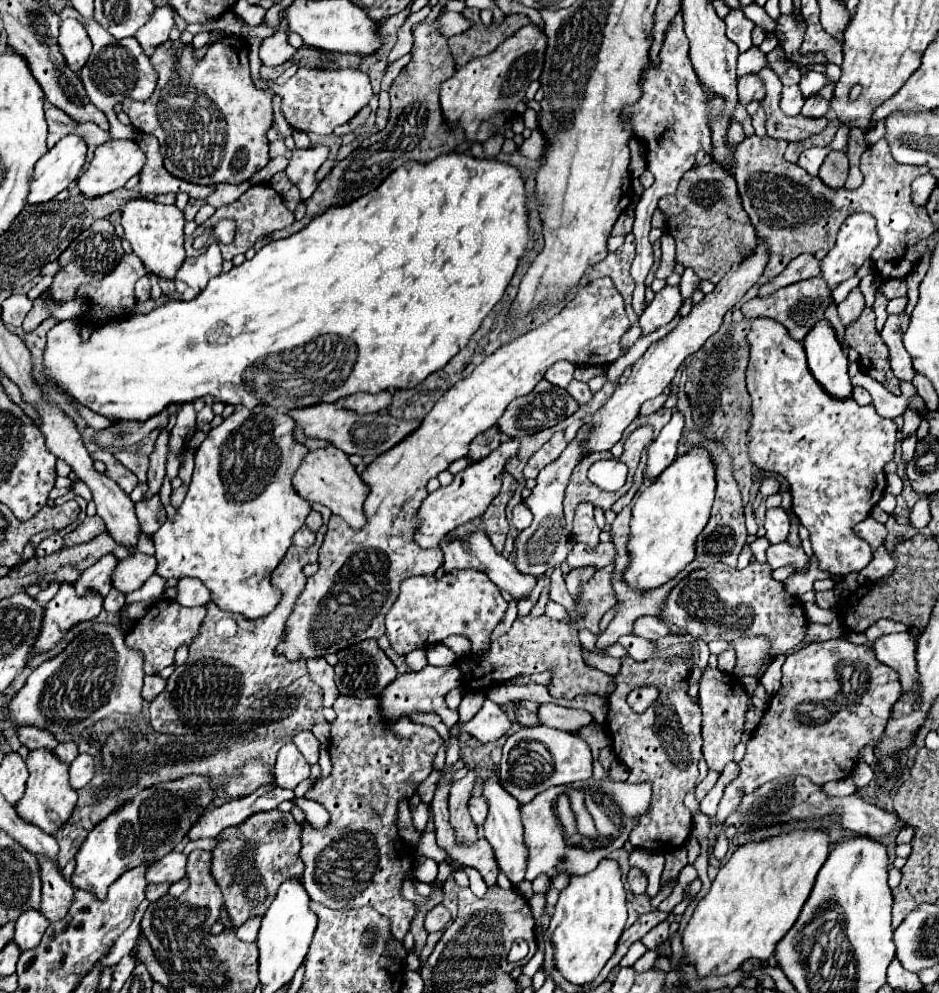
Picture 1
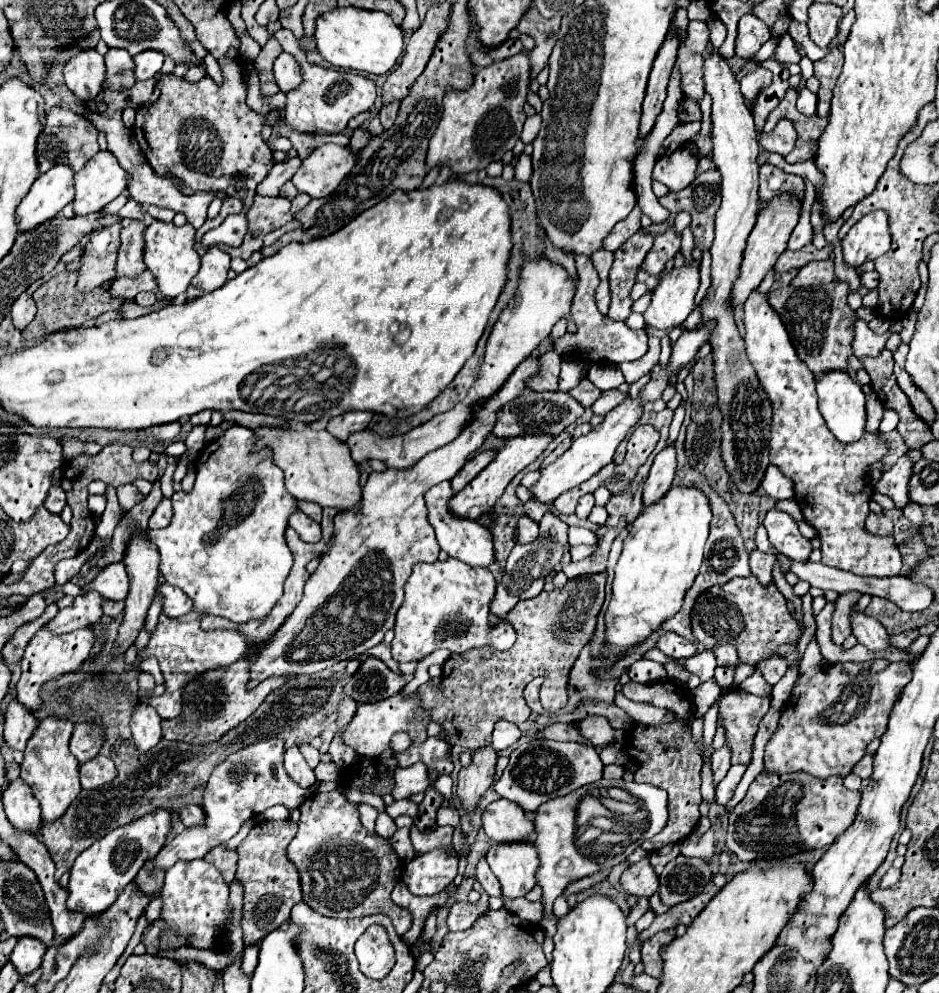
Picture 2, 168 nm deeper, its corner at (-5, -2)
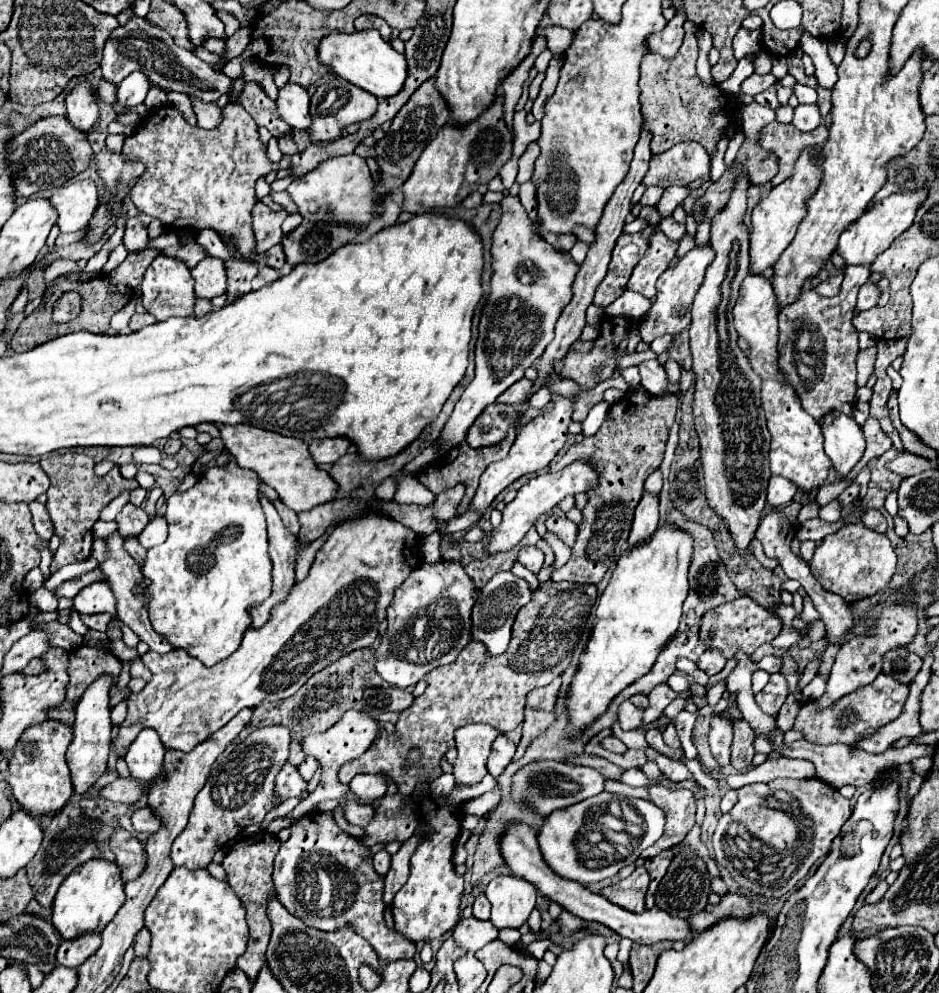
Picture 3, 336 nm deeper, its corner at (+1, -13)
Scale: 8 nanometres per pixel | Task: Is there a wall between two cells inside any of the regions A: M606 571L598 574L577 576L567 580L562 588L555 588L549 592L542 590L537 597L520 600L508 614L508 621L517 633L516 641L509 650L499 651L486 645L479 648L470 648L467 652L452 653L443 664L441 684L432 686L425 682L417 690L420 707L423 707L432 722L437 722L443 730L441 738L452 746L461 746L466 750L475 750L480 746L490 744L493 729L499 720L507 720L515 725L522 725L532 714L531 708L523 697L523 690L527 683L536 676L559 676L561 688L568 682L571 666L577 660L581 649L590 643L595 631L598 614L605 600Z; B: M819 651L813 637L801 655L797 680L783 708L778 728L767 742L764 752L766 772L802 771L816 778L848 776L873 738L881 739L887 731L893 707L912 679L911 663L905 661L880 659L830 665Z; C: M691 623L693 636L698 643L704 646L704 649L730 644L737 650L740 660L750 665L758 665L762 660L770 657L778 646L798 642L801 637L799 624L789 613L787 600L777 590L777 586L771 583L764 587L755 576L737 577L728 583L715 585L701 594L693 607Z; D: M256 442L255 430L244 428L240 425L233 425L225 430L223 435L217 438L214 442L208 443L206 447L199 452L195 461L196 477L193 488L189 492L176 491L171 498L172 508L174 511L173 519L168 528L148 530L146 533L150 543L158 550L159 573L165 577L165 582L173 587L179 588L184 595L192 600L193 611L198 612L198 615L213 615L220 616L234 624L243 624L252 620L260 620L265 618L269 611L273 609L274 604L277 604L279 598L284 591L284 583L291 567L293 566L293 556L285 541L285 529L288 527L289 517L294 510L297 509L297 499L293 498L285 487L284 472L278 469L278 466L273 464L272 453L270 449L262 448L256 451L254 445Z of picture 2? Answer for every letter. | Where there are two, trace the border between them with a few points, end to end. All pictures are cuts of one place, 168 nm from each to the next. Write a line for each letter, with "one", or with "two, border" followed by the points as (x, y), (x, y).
A: one
B: one
C: one
D: one

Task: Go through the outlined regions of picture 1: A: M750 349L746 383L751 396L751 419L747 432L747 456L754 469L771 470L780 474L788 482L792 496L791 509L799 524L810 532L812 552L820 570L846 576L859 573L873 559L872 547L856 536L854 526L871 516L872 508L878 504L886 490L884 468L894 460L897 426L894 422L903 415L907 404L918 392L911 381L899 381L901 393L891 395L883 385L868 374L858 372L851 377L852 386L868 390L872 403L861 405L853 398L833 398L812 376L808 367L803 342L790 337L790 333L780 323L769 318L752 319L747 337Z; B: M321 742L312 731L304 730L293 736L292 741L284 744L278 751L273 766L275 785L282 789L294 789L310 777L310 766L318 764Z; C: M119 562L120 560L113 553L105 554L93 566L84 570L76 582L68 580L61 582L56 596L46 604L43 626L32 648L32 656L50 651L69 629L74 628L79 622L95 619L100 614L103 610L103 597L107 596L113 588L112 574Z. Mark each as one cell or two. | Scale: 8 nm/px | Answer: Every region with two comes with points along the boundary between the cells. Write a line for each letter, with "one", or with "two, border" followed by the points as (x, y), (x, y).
A: two, border (872, 402), (873, 407), (881, 415), (890, 417), (893, 420)
B: two, border (291, 742), (300, 753), (310, 765)
C: two, border (76, 582), (75, 591), (77, 593), (80, 594), (88, 589), (93, 589), (102, 597)

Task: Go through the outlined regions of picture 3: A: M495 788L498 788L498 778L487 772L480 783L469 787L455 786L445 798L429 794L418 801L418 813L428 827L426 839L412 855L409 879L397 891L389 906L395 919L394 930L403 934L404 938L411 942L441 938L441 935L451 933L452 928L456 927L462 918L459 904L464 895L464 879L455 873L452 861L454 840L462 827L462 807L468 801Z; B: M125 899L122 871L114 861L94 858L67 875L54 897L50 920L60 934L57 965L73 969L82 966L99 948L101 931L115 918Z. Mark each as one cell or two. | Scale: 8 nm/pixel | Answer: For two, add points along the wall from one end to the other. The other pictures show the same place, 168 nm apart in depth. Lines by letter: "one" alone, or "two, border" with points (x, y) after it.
A: one
B: two, border (99, 934), (97, 932), (90, 932), (73, 938), (60, 938)

